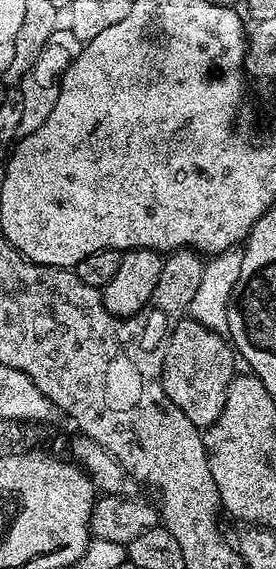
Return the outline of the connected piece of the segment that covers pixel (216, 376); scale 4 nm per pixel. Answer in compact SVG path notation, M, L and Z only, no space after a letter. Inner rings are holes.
M186 317L173 326L163 350L165 360L161 380L167 397L171 397L175 406L183 409L191 425L198 429L210 427L223 413L223 405L227 405L227 389L235 374L235 351L230 340L199 325L199 321Z

